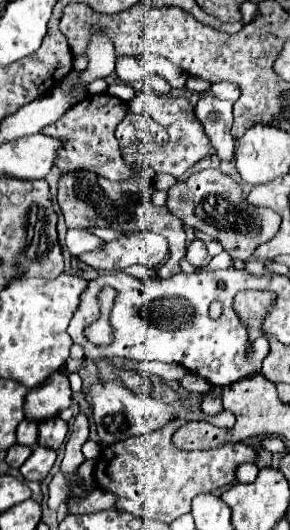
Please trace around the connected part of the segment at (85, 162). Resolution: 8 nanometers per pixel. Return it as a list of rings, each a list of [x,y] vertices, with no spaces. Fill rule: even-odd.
[[[109,93],[101,95],[87,95],[83,101],[73,105],[59,121],[47,125],[43,129],[45,135],[57,135],[59,139],[65,139],[63,151],[59,151],[57,167],[61,173],[71,171],[93,171],[105,179],[119,181],[135,177],[135,169],[127,167],[119,153],[119,141],[115,139],[115,127],[123,121],[123,117],[129,113],[127,103],[123,103],[117,97],[111,97]],[[119,157],[119,159],[115,159]]]

